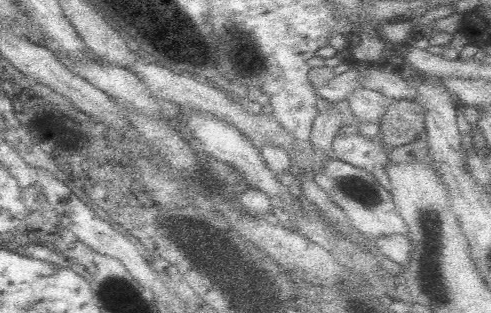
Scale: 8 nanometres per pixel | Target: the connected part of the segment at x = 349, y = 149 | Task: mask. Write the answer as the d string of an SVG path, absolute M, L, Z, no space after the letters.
M338 133L333 139L331 149L333 159L364 168L371 174L374 174L375 166L389 166L388 154L385 153L378 137L362 136L359 133L356 135Z

